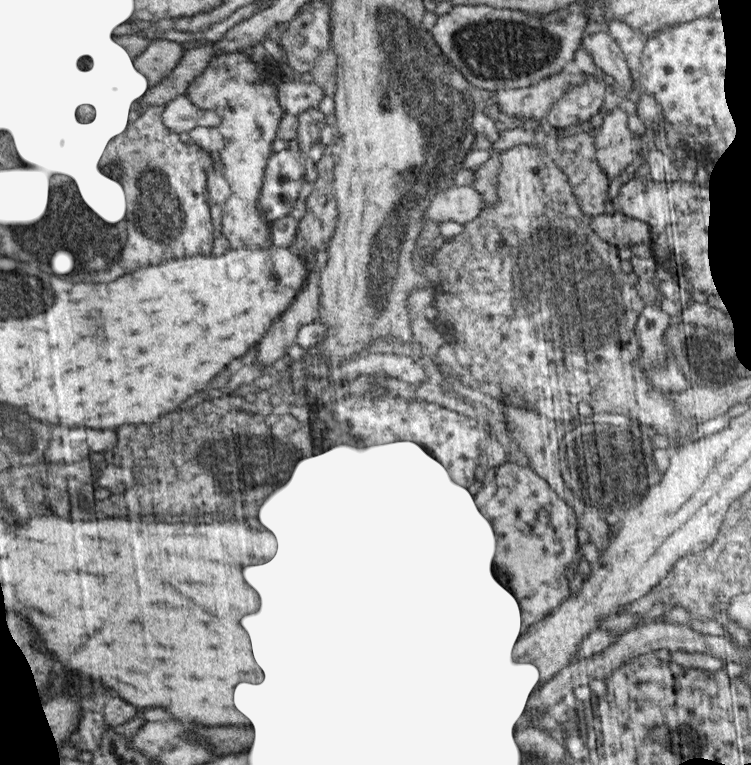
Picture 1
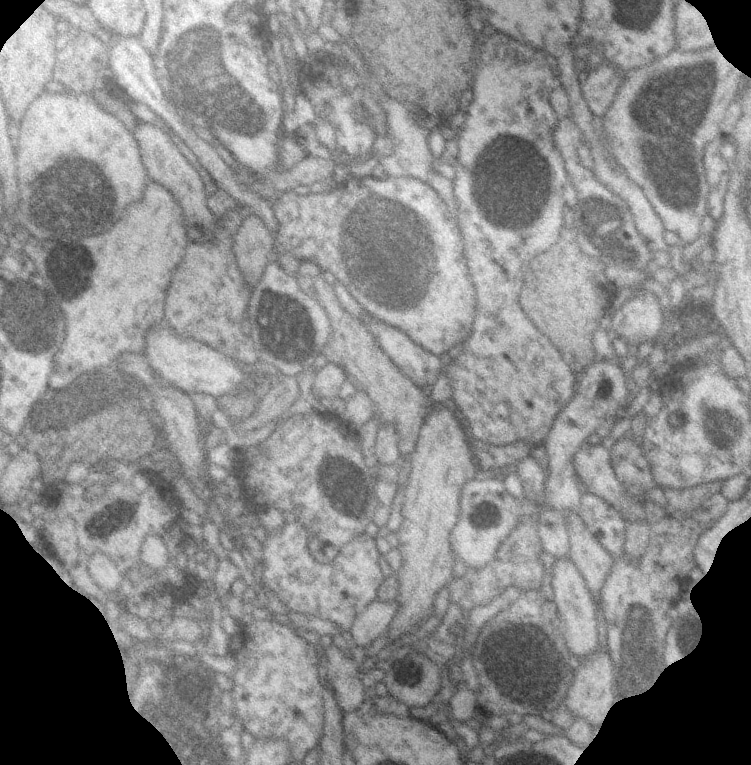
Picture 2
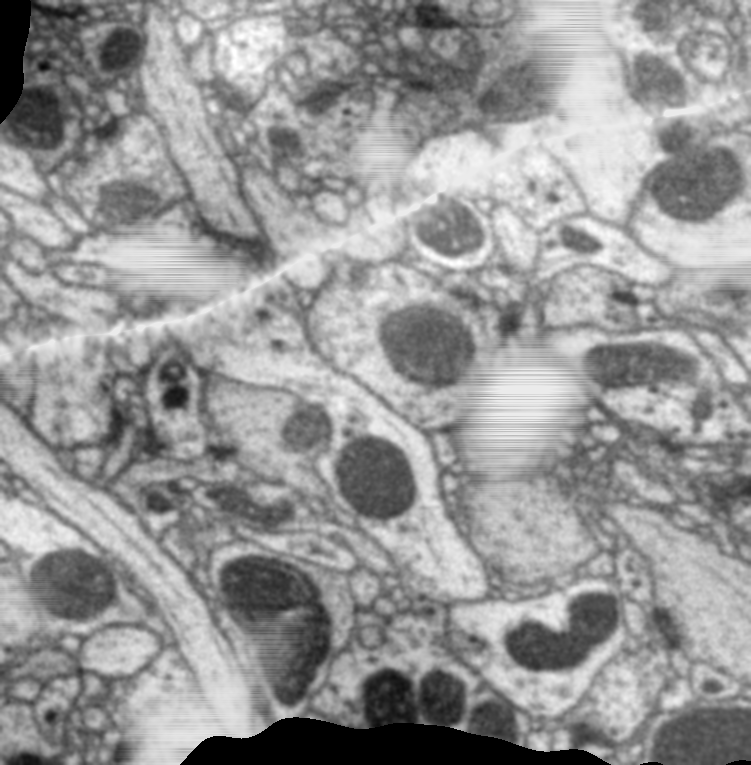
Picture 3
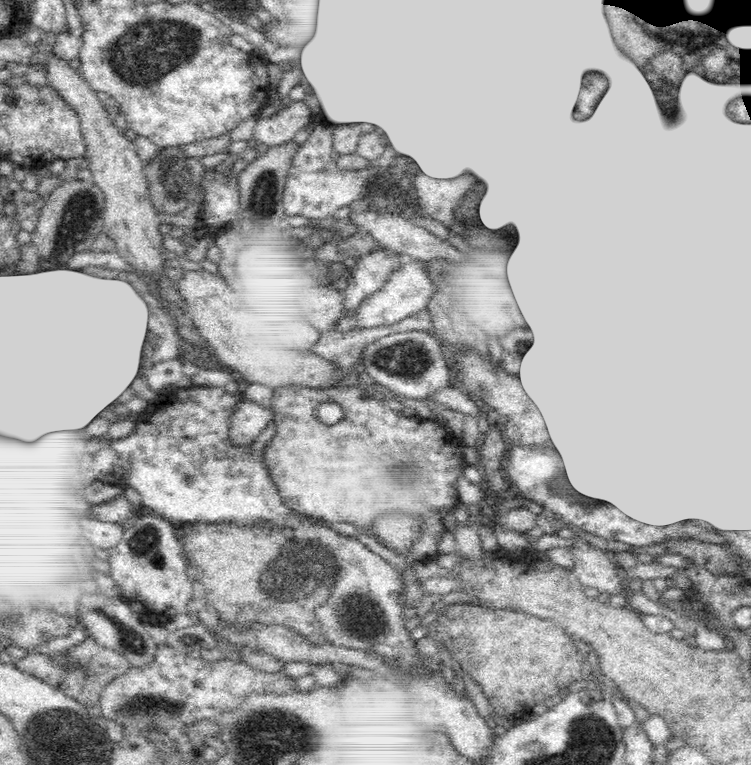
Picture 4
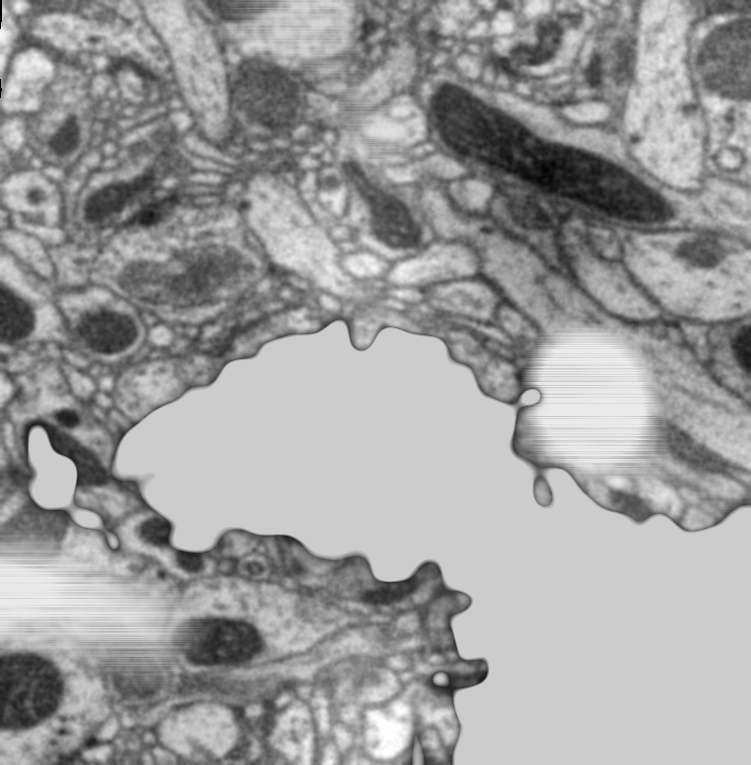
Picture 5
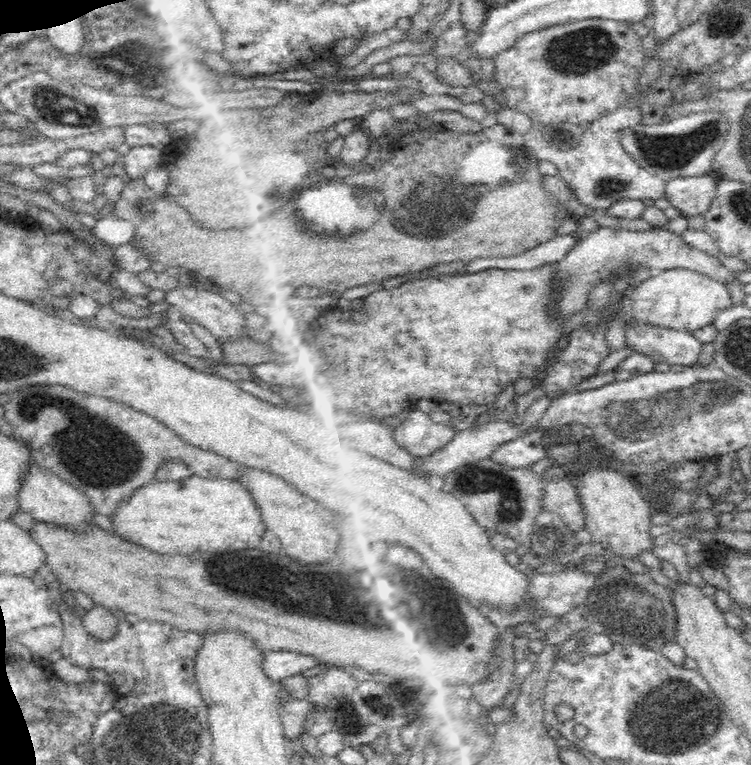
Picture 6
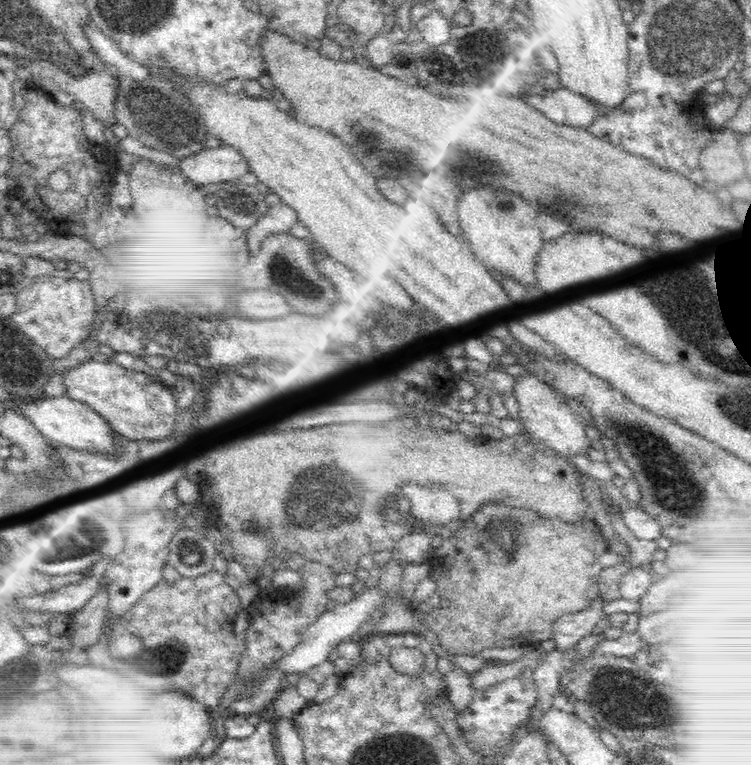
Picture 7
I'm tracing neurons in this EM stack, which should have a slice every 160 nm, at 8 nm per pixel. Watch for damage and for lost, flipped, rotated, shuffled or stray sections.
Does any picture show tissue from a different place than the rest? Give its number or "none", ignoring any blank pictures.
1

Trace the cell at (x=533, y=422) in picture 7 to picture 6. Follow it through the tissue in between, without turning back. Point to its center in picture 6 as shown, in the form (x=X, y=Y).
(x=223, y=321)

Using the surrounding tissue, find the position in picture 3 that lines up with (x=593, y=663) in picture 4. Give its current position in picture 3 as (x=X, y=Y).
(x=603, y=543)

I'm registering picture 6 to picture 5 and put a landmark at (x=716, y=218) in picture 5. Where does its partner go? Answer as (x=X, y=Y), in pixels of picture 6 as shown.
(x=166, y=573)

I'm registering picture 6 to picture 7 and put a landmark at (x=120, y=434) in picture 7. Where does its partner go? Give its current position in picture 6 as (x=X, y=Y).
(x=661, y=310)

